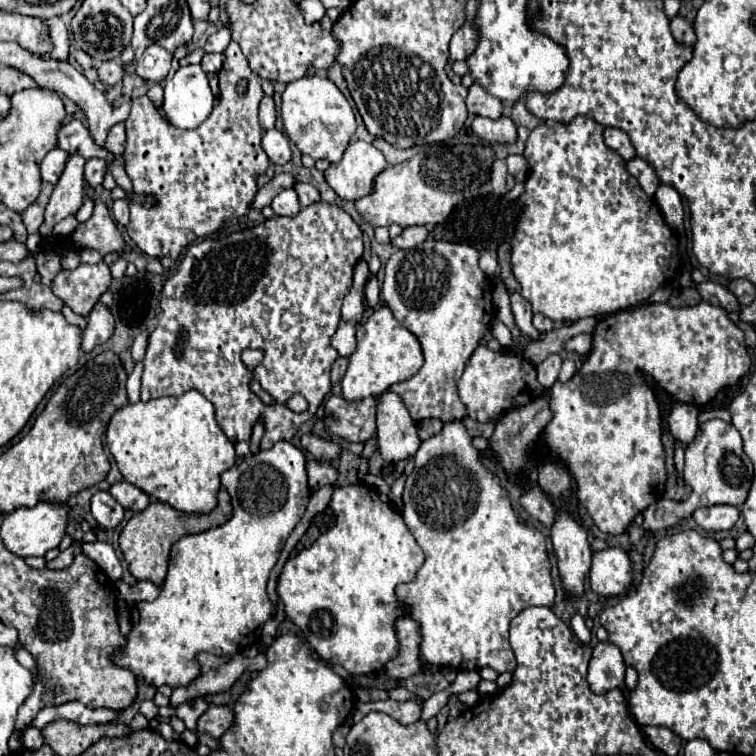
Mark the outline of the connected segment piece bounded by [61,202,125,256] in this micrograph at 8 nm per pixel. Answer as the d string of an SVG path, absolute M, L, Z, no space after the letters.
M97 202L93 216L89 222L77 226L77 230L69 236L69 240L63 240L61 246L65 248L93 248L99 254L109 254L109 252L123 252L125 242L121 238L121 232L113 218L109 216L109 210L105 204Z

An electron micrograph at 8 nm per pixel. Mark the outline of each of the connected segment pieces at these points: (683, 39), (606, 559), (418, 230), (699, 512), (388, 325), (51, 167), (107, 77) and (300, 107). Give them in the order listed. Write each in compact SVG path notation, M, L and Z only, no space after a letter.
M683 16L671 18L671 32L679 44L693 46L693 42L697 42L697 36L693 34L693 24L687 22Z
M607 548L593 552L589 570L591 590L599 596L621 596L633 582L633 569L625 550Z
M411 226L411 228L405 228L397 238L391 240L391 244L395 248L413 248L417 244L421 244L425 238L427 238L429 230L423 228L423 226Z
M715 504L707 508L697 508L693 512L693 518L703 530L711 530L711 532L729 530L739 518L739 508L727 504Z
M383 304L357 330L357 348L349 356L349 368L341 380L343 396L347 400L379 396L389 386L409 380L413 374L417 374L421 366L423 366L423 354L415 334L405 330L405 326L401 326L391 314L391 310Z
M55 148L55 150L51 150L51 152L43 158L43 162L41 162L41 178L43 178L43 182L55 184L55 182L59 180L61 172L63 172L63 168L65 168L67 156L69 156L67 152Z
M103 62L99 66L99 80L105 86L115 86L123 78L123 66L119 62Z
M303 76L287 84L281 102L281 116L289 140L315 160L327 158L329 162L339 162L357 128L349 102L327 76Z

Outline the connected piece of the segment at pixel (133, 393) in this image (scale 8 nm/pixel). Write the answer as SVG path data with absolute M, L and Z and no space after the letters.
M137 362L135 368L133 368L133 372L127 378L127 396L129 396L129 402L137 402L139 400L141 374L143 374L143 362Z

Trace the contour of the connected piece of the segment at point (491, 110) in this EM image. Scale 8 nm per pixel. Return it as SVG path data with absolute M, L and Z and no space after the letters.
M473 84L469 88L467 110L473 112L473 114L477 114L477 116L491 118L491 120L499 120L503 116L501 102L497 102L497 98L493 98L483 86L477 86L477 84Z

